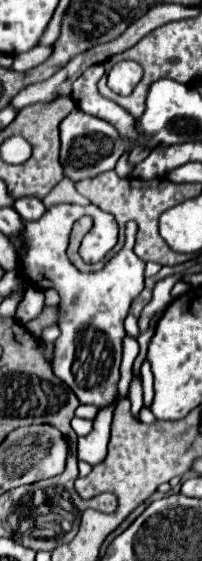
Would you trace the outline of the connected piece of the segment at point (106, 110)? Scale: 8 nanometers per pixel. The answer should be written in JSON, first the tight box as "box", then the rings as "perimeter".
{"box":[71,64,135,140],"perimeter":[[[95,64],[89,70],[85,70],[75,82],[73,82],[73,90],[71,90],[71,98],[77,104],[79,110],[83,110],[85,114],[103,118],[107,122],[111,122],[127,140],[135,138],[135,118],[121,108],[119,104],[115,104],[113,100],[103,98],[97,92],[97,82],[101,80],[101,76],[105,74],[103,64]]]}

